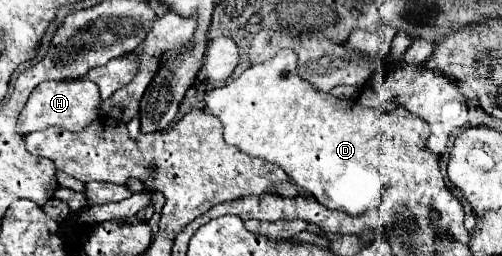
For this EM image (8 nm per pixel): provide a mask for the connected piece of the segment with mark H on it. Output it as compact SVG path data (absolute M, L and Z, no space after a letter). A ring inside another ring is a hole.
M71 80L71 82L43 82L33 90L29 96L29 102L25 104L19 122L17 132L29 134L33 130L41 130L47 126L61 126L65 130L83 130L87 124L91 124L99 116L99 90L89 80Z

